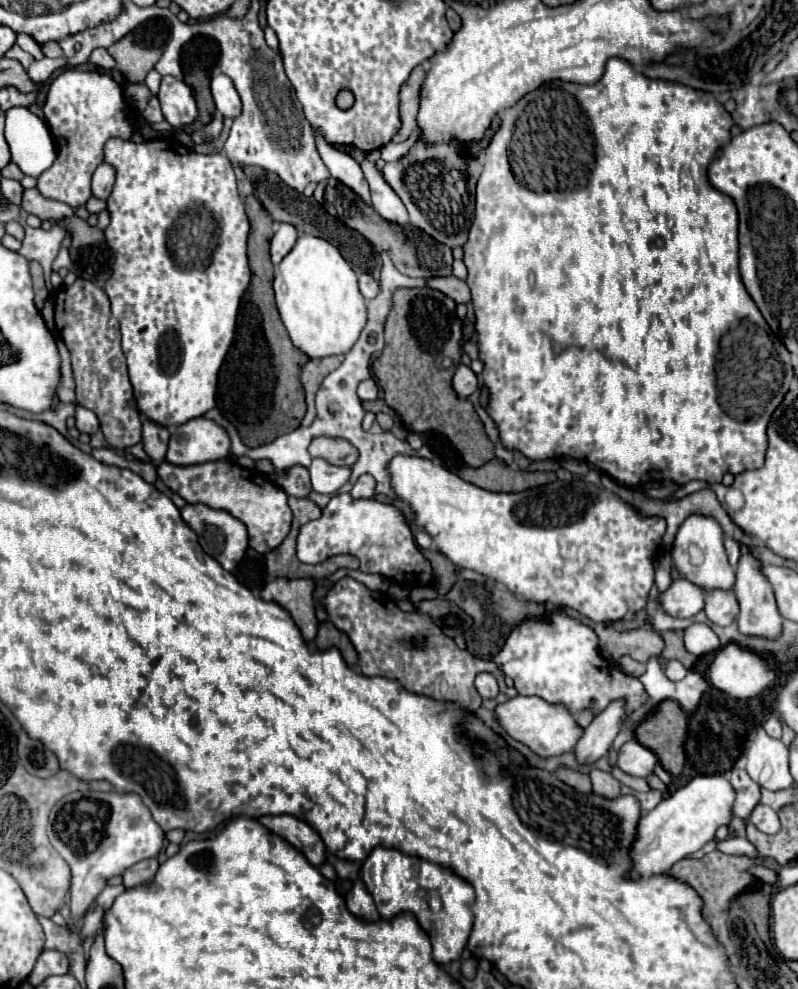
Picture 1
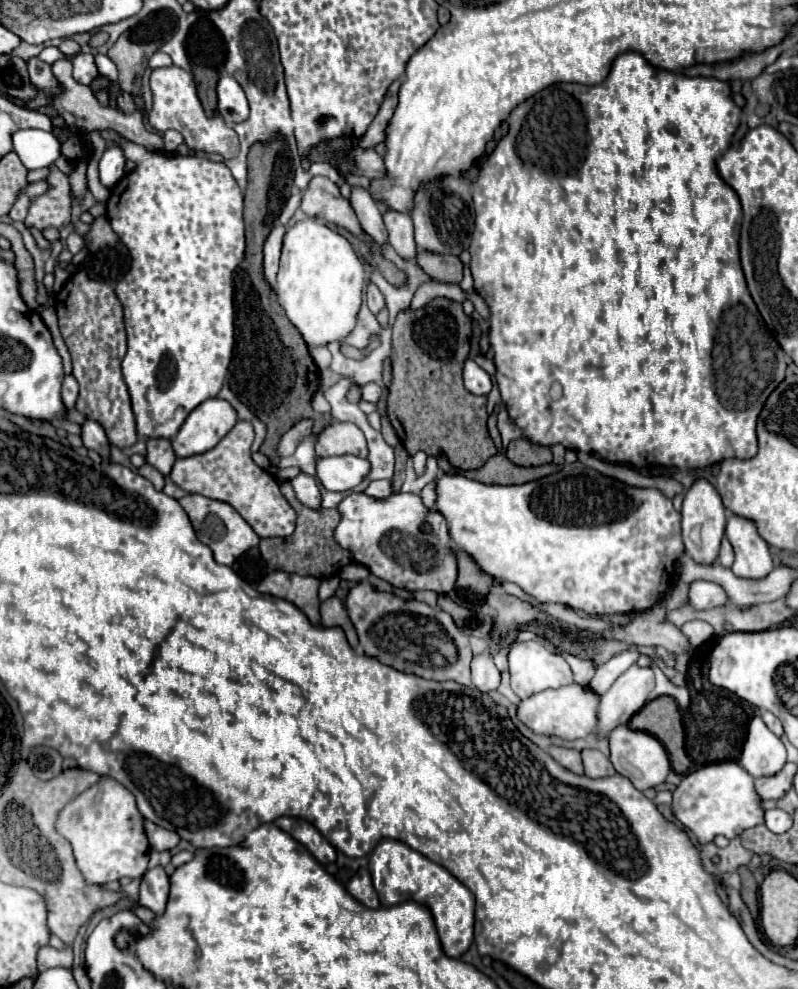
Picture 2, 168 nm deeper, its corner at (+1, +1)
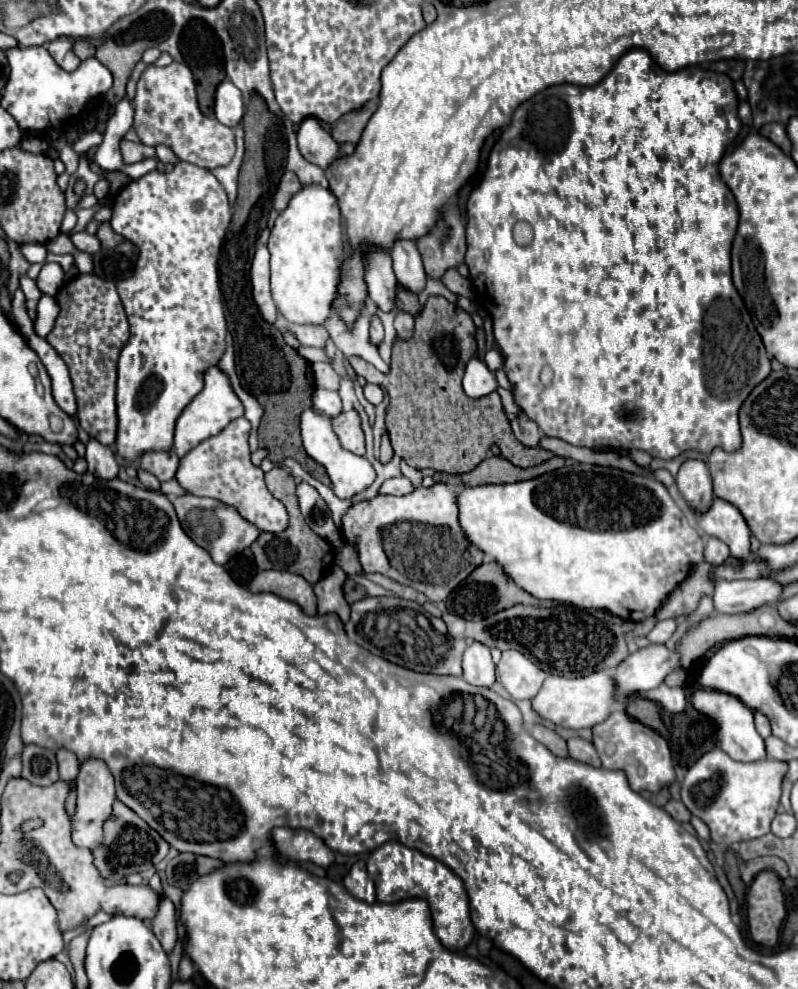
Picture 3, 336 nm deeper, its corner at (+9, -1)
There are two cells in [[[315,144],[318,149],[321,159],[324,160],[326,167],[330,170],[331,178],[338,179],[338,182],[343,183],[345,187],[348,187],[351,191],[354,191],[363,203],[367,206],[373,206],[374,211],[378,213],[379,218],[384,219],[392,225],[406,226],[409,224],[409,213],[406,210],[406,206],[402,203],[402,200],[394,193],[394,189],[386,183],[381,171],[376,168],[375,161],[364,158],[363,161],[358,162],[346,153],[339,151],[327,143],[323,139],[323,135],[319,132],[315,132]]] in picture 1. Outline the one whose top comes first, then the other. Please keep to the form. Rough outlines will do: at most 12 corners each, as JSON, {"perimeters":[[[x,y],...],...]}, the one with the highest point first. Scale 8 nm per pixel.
{"perimeters":[[[315,132],[321,159],[338,179],[372,206],[361,165]],[[375,161],[360,165],[373,209],[392,225],[408,225],[406,206],[386,183]]]}

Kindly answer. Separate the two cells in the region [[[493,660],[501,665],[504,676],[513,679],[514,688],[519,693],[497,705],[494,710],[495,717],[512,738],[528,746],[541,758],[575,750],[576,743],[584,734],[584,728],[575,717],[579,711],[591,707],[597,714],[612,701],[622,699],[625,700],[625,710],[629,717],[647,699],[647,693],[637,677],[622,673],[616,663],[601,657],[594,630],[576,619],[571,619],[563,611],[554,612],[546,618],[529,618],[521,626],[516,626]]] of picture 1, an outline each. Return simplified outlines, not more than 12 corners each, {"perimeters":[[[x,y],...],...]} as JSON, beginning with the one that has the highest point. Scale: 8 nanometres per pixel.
{"perimeters":[[[563,611],[516,626],[493,660],[520,695],[597,714],[647,699]],[[518,694],[497,705],[505,731],[541,758],[584,734],[566,704]]]}

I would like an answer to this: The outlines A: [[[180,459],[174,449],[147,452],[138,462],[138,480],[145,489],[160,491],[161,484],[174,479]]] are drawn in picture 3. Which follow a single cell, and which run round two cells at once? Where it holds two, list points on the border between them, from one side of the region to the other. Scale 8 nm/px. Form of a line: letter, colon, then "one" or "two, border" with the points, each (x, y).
A: two, border (138, 468), (149, 471), (161, 483)

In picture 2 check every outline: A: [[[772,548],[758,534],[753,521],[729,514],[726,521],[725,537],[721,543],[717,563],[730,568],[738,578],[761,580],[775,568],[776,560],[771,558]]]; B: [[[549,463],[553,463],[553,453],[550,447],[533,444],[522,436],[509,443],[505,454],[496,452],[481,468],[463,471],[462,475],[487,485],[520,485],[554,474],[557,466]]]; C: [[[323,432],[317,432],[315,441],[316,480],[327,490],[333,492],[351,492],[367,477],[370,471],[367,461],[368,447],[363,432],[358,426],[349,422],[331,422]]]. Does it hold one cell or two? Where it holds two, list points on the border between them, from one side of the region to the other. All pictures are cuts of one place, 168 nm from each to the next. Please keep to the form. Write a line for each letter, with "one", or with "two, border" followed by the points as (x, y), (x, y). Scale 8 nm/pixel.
A: two, border (725, 535), (733, 550), (733, 561), (730, 567)
B: two, border (506, 453), (518, 465), (536, 466), (544, 463), (548, 464)
C: two, border (317, 458), (319, 456), (352, 454), (366, 459)

